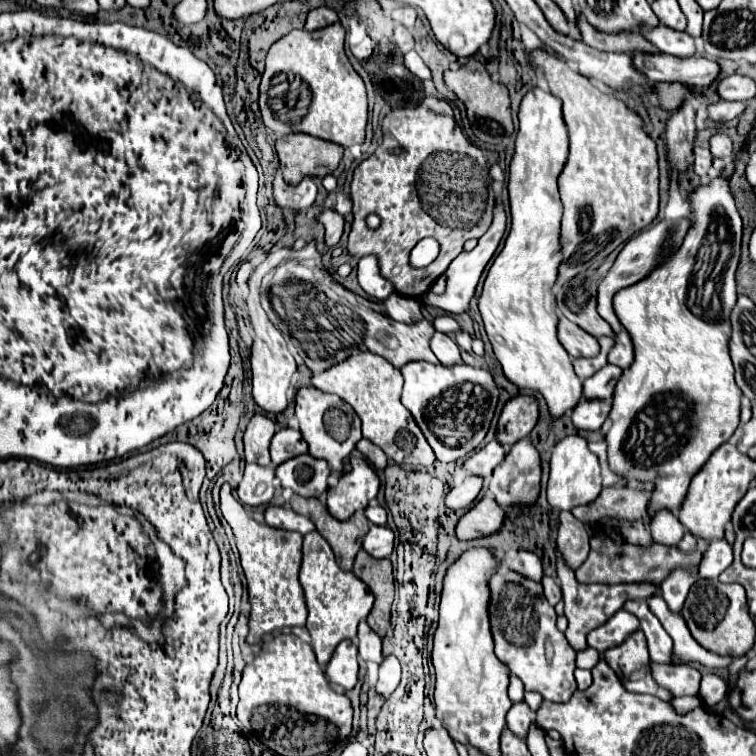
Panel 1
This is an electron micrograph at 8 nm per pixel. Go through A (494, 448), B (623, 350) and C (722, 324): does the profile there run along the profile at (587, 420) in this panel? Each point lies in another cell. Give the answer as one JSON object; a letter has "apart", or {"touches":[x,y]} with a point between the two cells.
{"A":"apart","B":"apart","C":{"touches":[609,409]}}

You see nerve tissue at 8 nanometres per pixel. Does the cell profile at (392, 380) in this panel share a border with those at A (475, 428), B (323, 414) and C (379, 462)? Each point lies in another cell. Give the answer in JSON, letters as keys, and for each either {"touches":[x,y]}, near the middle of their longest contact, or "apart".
{"A":{"touches":[412,415]},"B":{"touches":[344,401]},"C":{"touches":[378,447]}}

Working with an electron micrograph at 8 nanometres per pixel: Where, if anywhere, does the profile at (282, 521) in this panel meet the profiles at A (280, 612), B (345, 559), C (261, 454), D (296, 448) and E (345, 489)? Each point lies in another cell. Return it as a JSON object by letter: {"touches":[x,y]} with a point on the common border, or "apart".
{"A":{"touches":[282,528]},"B":{"touches":[302,515]},"C":"apart","D":"apart","E":"apart"}

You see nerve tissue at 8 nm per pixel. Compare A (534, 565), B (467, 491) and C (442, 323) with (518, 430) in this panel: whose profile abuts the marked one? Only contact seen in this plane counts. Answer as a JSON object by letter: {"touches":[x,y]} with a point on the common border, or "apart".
{"A":"apart","B":"apart","C":"apart"}

